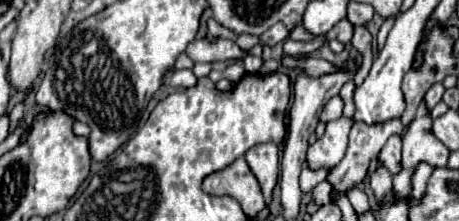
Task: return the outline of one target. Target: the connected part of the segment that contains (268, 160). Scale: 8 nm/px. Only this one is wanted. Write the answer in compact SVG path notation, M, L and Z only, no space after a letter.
M273 142L257 144L257 146L249 148L249 152L245 154L245 160L247 160L249 168L253 170L255 178L259 180L263 196L269 204L271 192L279 178L279 148L277 148L277 144L273 144Z

